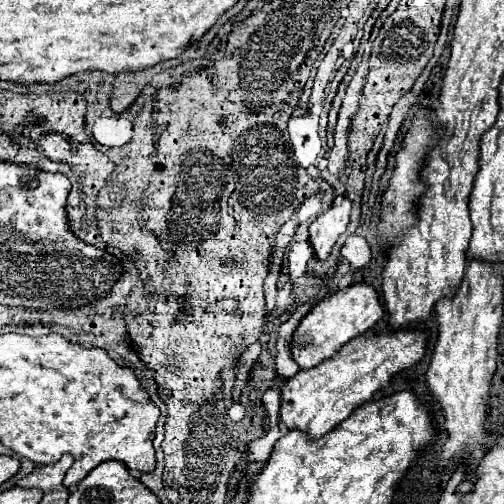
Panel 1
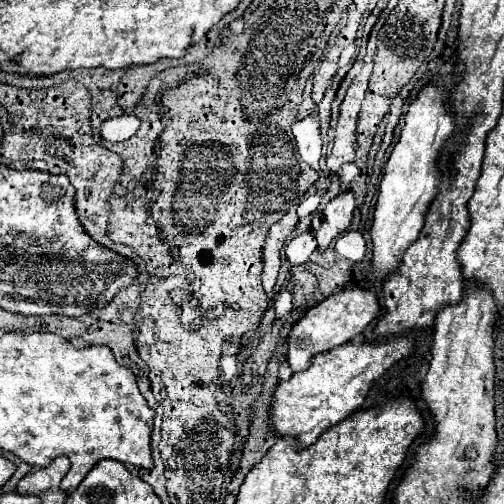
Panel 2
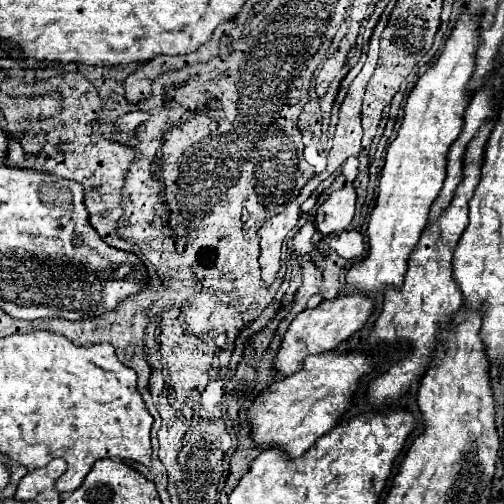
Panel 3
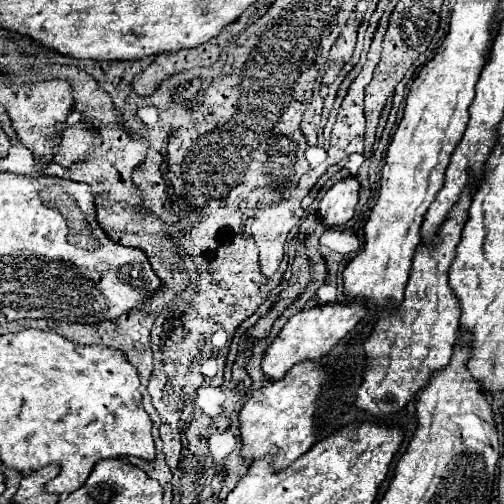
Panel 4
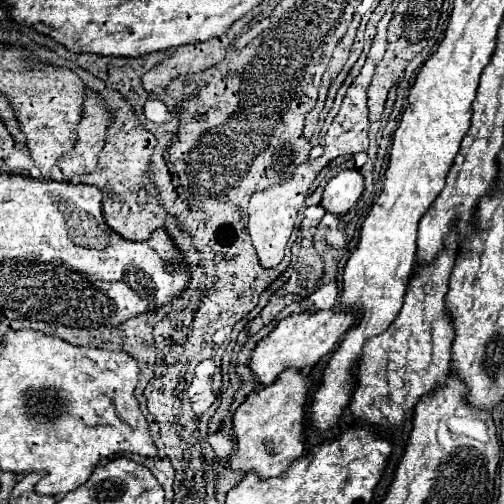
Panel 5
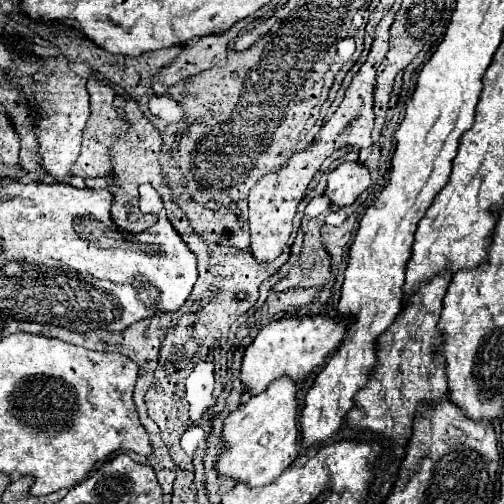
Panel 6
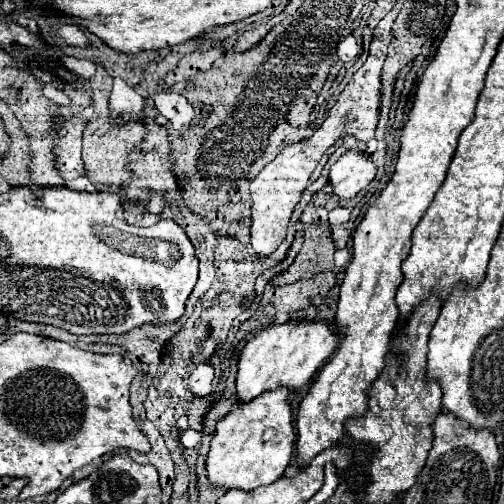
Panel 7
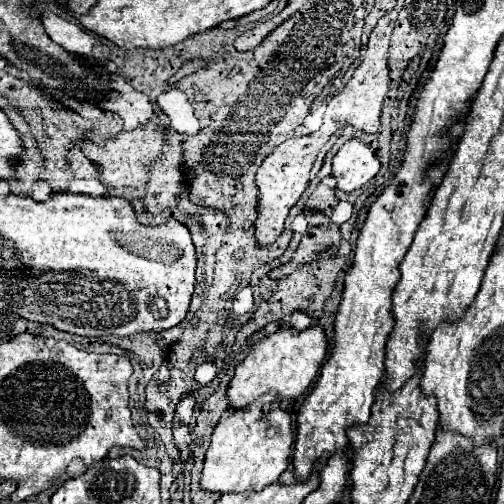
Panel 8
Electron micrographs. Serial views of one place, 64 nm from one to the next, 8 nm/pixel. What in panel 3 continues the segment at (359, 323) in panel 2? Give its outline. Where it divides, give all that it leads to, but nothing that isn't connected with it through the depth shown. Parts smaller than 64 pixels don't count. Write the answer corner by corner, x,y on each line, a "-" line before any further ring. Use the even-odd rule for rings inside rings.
344,294
344,296
338,296
334,300
322,300
316,308
308,308
308,310
300,312
292,320
292,324
282,340
280,352
278,352
276,362
274,362
276,368
286,376
298,372
302,368
306,356
334,350
340,342
344,342
352,334
356,334
368,322
372,312
374,312
374,300
370,296
364,296
364,294

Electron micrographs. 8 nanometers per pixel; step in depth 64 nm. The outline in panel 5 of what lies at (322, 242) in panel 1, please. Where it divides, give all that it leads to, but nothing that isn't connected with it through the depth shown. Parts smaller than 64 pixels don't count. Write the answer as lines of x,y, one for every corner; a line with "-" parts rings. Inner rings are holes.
358,170
338,172
324,188
322,206
332,216
344,216
352,210
360,194
364,192
364,178

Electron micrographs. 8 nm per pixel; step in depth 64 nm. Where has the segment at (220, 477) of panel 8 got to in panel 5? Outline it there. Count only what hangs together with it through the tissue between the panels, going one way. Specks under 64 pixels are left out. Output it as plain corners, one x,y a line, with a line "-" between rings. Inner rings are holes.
286,370
276,382
256,388
234,414
234,436
238,452
230,458
230,468
258,472
260,478
280,476
306,450
306,404
310,400
312,378
300,370

